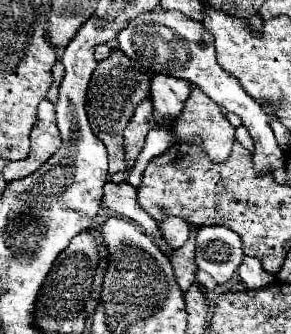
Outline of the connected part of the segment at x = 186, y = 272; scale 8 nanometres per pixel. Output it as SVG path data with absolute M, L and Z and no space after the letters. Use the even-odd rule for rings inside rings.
M191 225L191 229L193 229L193 233L191 233L189 241L183 247L175 249L171 255L175 281L183 293L187 293L189 287L195 283L195 273L197 273L197 265L195 265L195 233L197 233L197 227Z

